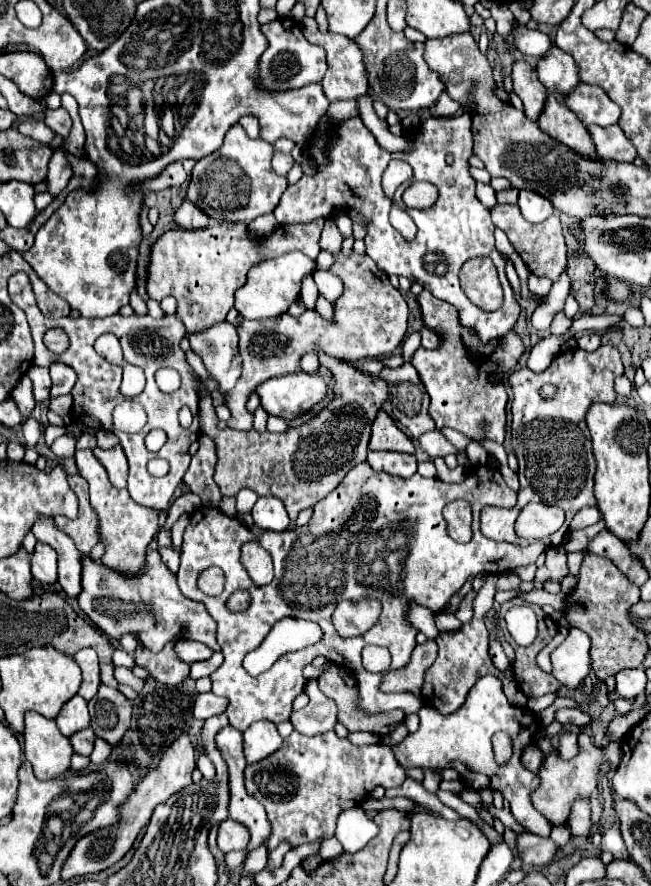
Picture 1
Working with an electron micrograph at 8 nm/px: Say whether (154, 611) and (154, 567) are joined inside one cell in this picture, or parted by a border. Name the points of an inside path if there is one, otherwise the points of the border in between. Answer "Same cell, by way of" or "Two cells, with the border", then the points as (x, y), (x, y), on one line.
Same cell, by way of (156, 589)

